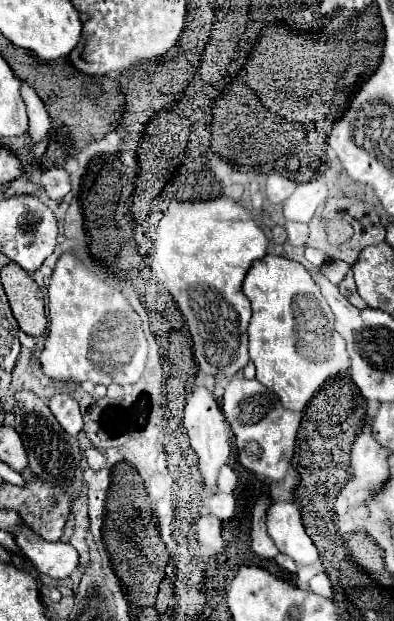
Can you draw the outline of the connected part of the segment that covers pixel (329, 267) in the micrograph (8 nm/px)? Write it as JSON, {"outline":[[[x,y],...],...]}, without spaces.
{"outline":[[[329,260],[329,262],[325,262],[325,264],[321,266],[323,276],[325,276],[329,282],[333,282],[333,284],[339,284],[339,282],[345,278],[347,270],[349,270],[349,264],[339,262],[339,260]]]}

